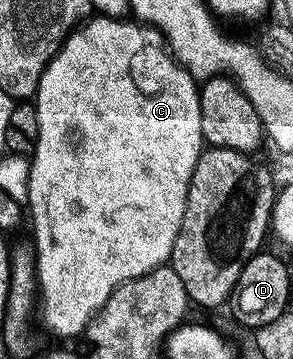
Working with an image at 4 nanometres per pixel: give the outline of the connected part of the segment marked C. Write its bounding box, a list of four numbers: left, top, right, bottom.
[27,18,206,340]

